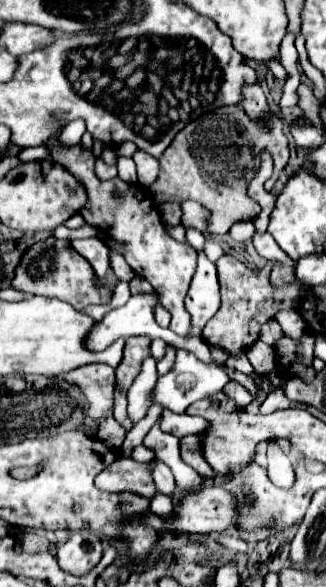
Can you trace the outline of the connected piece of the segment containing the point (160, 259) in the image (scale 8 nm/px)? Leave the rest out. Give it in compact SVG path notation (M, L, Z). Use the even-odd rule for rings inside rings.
M79 143L76 147L61 147L55 151L55 163L73 169L85 181L85 189L89 189L89 201L85 209L81 211L85 221L99 231L111 235L113 239L125 243L125 259L135 271L135 275L147 279L153 289L159 293L161 305L171 313L171 325L169 329L177 335L187 337L191 325L189 325L189 313L185 311L183 299L189 289L189 281L197 269L197 251L185 243L177 243L163 227L159 211L151 197L139 197L137 187L131 183L121 181L119 177L101 181L95 175L95 153L93 149L84 149ZM113 191L123 191L125 197L115 199L111 197Z

